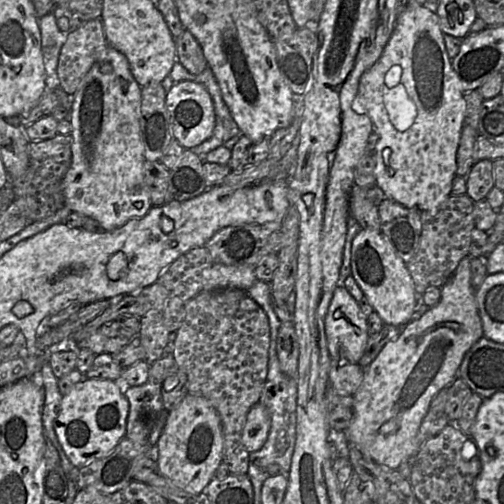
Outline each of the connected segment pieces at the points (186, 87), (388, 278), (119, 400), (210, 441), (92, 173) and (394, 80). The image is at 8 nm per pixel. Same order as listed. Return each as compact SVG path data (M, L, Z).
M194 81L175 83L166 95L173 138L185 149L207 140L215 127L212 98L204 85Z
M360 230L351 247L351 275L354 277L373 309L380 315L385 324L405 326L412 320L416 308L416 290L413 279L405 263L397 254L391 241L381 231Z
M83 378L63 396L54 422L55 433L74 467L107 457L126 437L129 402L115 381Z
M188 393L181 403L168 412L164 429L156 447L149 449L150 458L158 462L160 473L178 488L191 493L203 493L223 462L223 433L221 418L214 406L204 397Z
M108 45L73 95L72 161L62 181L65 206L97 220L103 231L113 231L132 219L142 218L153 207L144 180L141 92L126 56Z
M424 5L407 6L397 16L394 30L381 56L360 78L357 99L370 117L373 131L378 134L373 151L376 185L386 197L407 208L435 210L452 192L453 180L457 175L457 150L464 126L466 102L451 61L434 9Z

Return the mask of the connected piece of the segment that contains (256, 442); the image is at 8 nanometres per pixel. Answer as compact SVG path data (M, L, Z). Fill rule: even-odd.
M258 402L248 412L242 432L242 443L249 453L263 447L270 427L271 418L269 412L263 404Z

